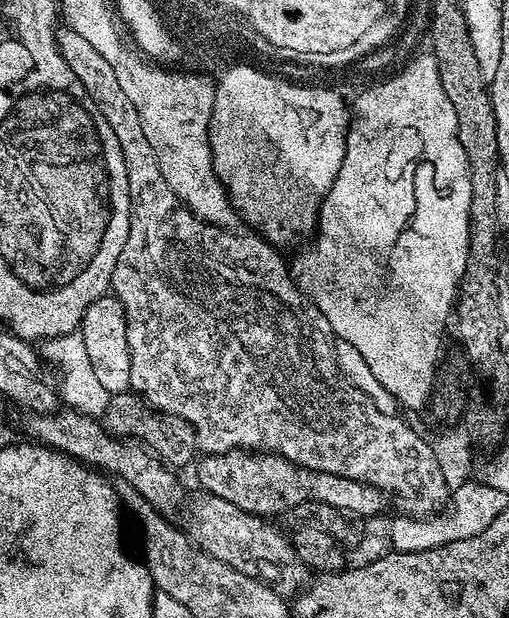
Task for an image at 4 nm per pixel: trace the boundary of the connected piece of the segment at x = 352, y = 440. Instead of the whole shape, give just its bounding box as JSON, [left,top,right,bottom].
[56,28,450,516]

